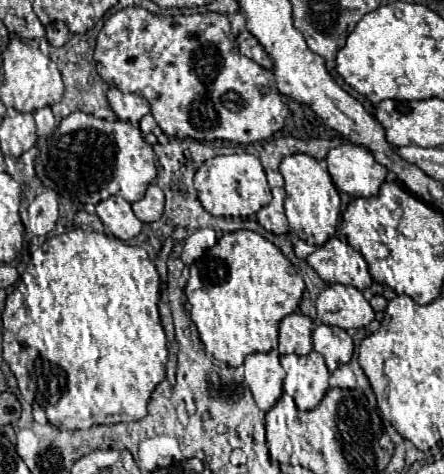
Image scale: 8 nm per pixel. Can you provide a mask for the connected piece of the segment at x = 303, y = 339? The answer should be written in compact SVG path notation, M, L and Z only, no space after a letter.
M291 313L283 317L279 327L279 353L309 355L313 351L311 327L313 327L313 321L303 313Z

